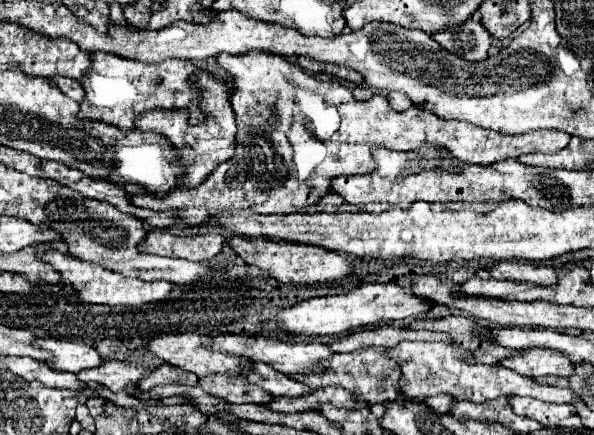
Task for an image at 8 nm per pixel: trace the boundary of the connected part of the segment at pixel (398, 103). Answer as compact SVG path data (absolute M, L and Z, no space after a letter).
M388 93L386 99L388 99L388 103L392 105L394 111L406 111L406 109L412 107L412 101L406 95L400 95L400 93Z

